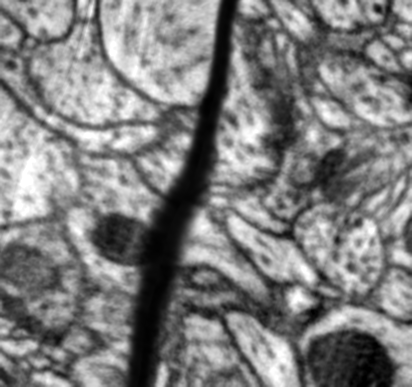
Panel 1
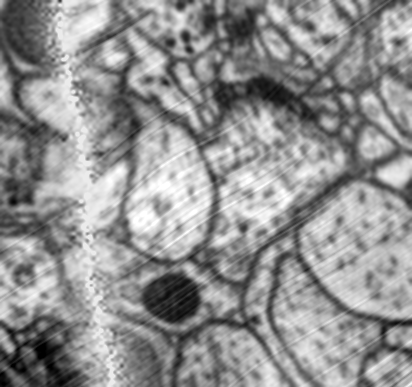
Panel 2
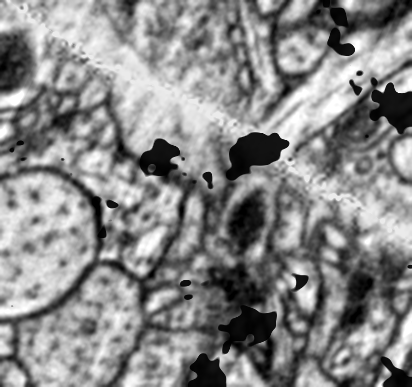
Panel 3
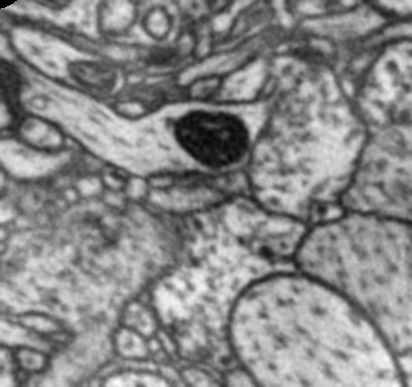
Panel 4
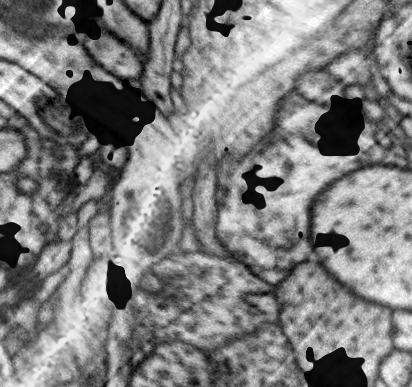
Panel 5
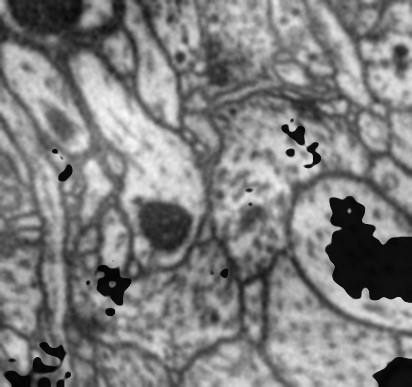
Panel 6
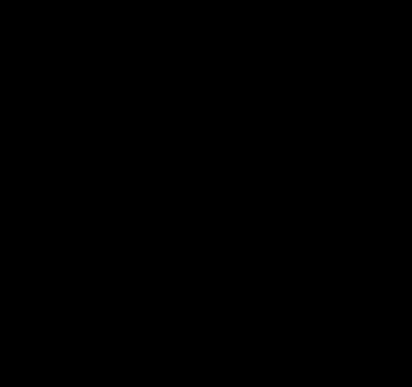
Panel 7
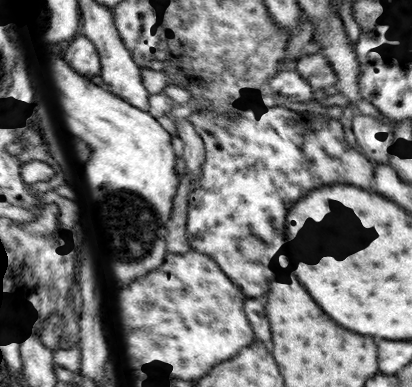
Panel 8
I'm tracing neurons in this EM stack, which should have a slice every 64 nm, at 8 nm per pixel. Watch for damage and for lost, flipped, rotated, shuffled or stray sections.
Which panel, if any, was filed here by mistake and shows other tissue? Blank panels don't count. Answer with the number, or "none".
none

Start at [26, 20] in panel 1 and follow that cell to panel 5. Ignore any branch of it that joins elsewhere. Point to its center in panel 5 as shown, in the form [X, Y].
[395, 370]

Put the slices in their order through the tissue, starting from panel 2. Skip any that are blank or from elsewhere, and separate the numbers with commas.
2, 1, 6, 8, 4, 5, 3

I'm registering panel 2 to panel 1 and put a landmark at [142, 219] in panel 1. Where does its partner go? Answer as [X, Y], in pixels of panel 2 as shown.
[193, 286]

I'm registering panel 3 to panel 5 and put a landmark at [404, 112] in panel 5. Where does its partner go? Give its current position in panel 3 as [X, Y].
[22, 115]

